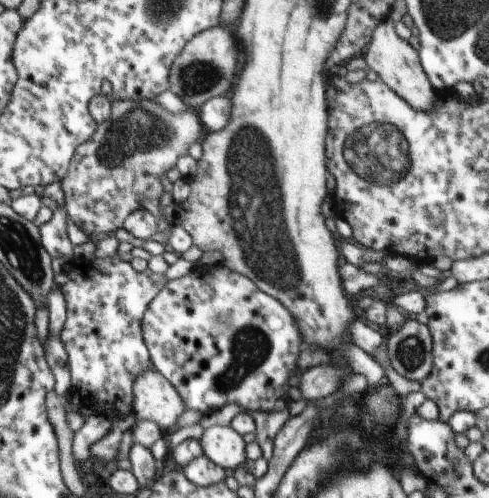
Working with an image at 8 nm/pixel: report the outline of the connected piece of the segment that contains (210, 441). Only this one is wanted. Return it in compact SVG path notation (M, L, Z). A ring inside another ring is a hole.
M230 425L206 427L200 444L203 454L225 470L246 462L246 443Z

